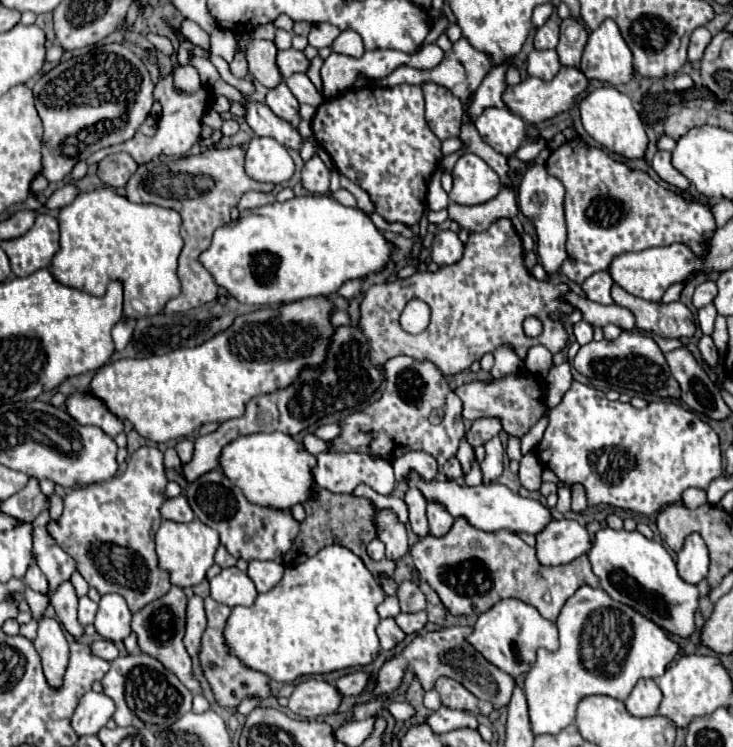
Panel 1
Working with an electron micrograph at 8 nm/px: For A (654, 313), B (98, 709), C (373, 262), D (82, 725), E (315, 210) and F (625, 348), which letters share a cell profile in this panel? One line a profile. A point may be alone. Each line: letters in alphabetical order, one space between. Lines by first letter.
A
B D
C E
F

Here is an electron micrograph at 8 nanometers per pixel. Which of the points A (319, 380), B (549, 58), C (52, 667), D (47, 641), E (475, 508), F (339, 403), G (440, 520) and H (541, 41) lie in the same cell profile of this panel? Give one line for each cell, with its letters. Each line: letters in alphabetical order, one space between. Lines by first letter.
A F
B
C D
E
G
H

